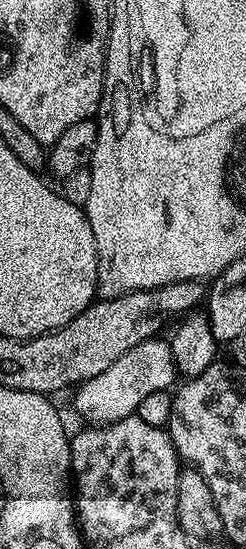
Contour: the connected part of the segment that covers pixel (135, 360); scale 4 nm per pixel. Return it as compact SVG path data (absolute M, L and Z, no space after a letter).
M161 339L144 340L139 342L139 346L131 346L131 350L127 350L127 354L119 358L119 362L107 366L103 374L95 374L95 378L86 380L72 393L73 408L85 419L86 425L100 426L119 422L134 415L139 402L143 402L147 394L169 392L174 387L173 380L178 379L177 367L173 361L169 340Z

